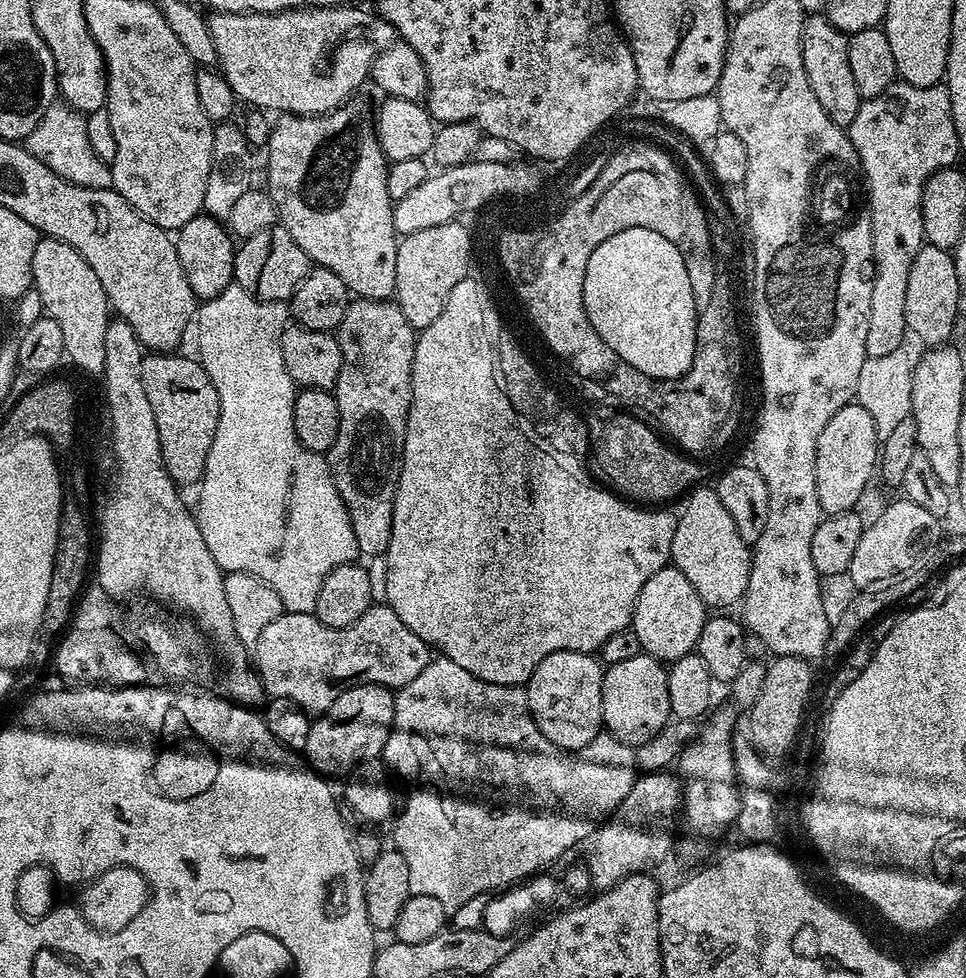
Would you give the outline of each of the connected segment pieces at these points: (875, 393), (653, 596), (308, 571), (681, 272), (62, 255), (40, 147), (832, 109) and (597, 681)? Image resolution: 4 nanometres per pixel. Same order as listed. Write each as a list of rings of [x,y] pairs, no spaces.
[[[907,329],[902,342],[893,353],[881,357],[867,357],[862,364],[862,371],[858,378],[855,399],[864,409],[868,410],[875,422],[875,432],[878,436],[889,435],[895,431],[899,423],[911,417],[913,375],[916,373],[918,361],[927,351],[926,345],[919,334]]]
[[[669,566],[658,570],[658,574],[650,574],[646,586],[642,586],[642,594],[638,594],[638,602],[634,606],[630,630],[638,634],[638,642],[647,655],[661,662],[671,662],[693,655],[705,619],[706,605],[702,598],[698,598],[698,590],[690,586],[682,570]]]
[[[235,282],[228,284],[217,296],[205,299],[199,305],[194,317],[194,332],[196,328],[196,344],[200,347],[198,359],[203,364],[206,374],[214,382],[218,390],[220,399],[220,417],[218,418],[218,430],[214,434],[214,446],[210,446],[210,454],[206,458],[206,466],[200,488],[200,501],[194,504],[194,515],[198,526],[202,530],[202,538],[206,538],[206,546],[210,554],[214,554],[214,562],[227,574],[230,572],[245,572],[254,574],[278,594],[282,602],[284,612],[311,612],[315,613],[318,602],[318,590],[322,590],[322,582],[334,570],[343,564],[353,563],[361,555],[358,550],[358,542],[354,539],[354,526],[350,526],[350,514],[348,507],[344,504],[344,499],[338,494],[338,486],[332,477],[332,470],[328,466],[328,461],[321,453],[306,450],[294,430],[294,402],[298,386],[286,374],[286,362],[282,362],[282,350],[280,349],[280,339],[284,333],[286,325],[290,320],[290,308],[283,300],[260,300],[256,296],[250,295],[242,286]]]
[[[635,228],[622,230],[622,234],[614,234],[614,238],[606,238],[606,242],[590,254],[590,262],[586,262],[584,309],[594,330],[598,330],[606,346],[614,350],[617,361],[629,364],[634,370],[642,370],[642,374],[655,380],[673,380],[690,370],[697,338],[696,299],[694,290],[690,290],[682,254],[672,241],[662,238],[662,234]]]
[[[44,236],[34,246],[32,283],[42,298],[45,313],[62,329],[65,357],[84,372],[103,373],[110,305],[98,274],[90,270],[90,262],[66,242]]]
[[[57,102],[46,110],[38,126],[27,138],[26,147],[54,174],[72,184],[88,188],[112,188],[112,170],[109,163],[95,154],[87,136],[85,117],[67,104]]]
[[[805,15],[802,30],[802,66],[806,66],[806,82],[810,82],[814,98],[818,98],[822,110],[830,114],[832,121],[841,126],[854,122],[854,114],[858,114],[862,97],[858,94],[854,73],[850,71],[848,36],[832,25],[827,15]]]
[[[555,652],[542,658],[526,685],[530,714],[538,730],[542,730],[542,734],[546,734],[554,746],[566,752],[579,752],[587,748],[602,732],[603,681],[604,668],[595,655],[586,652]]]

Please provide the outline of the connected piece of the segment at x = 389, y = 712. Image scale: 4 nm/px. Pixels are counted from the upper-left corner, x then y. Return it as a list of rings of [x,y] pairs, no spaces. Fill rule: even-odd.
[[[359,684],[334,698],[334,706],[312,720],[310,738],[306,738],[303,755],[315,771],[325,777],[343,777],[364,760],[375,760],[388,741],[388,729],[394,718],[393,689],[380,684]]]

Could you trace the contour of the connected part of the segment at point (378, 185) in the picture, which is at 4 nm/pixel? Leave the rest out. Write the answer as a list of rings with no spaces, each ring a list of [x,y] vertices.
[[[353,98],[347,104],[340,105],[333,112],[325,112],[322,116],[281,115],[273,123],[272,133],[266,145],[266,153],[268,152],[268,185],[266,185],[266,191],[268,197],[274,202],[279,223],[286,230],[290,230],[290,238],[294,238],[294,242],[298,242],[298,246],[302,246],[302,250],[306,250],[306,254],[312,259],[313,265],[328,268],[334,274],[338,274],[338,278],[342,278],[342,282],[346,282],[349,293],[353,297],[361,300],[392,300],[396,295],[398,233],[392,221],[392,205],[394,201],[392,201],[390,194],[386,190],[386,178],[388,177],[390,161],[384,155],[380,140],[376,137],[373,109],[368,109],[367,102],[360,99]]]

